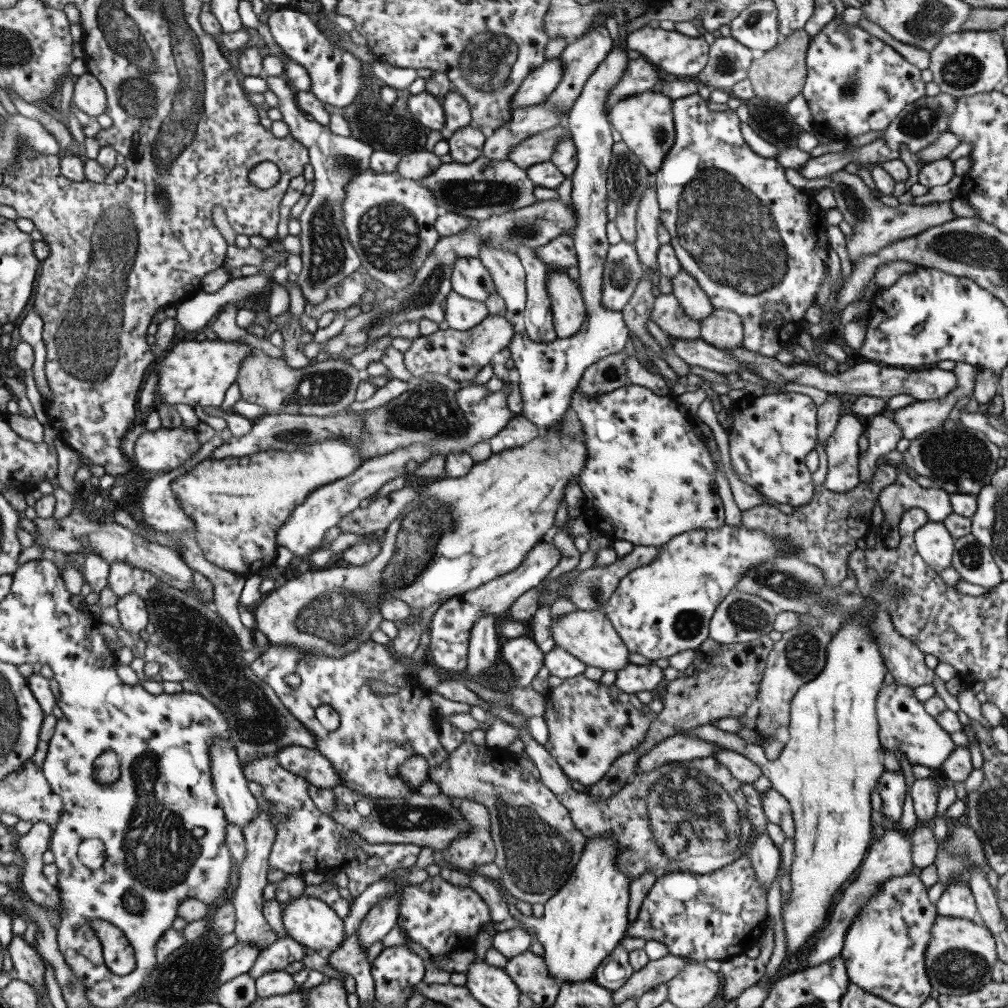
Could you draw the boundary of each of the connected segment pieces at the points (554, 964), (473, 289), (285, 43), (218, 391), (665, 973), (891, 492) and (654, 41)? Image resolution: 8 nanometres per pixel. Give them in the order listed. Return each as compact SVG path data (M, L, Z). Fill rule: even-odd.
M611 836L586 838L569 878L544 902L543 914L537 918L520 914L513 900L504 894L509 912L519 926L536 934L535 939L544 950L541 958L558 984L593 980L600 962L626 934L630 880L618 867L616 852L617 844Z
M456 258L451 264L450 288L463 298L484 302L489 295L496 293L489 272L475 258Z
M273 7L264 16L269 32L282 52L307 71L309 92L321 103L345 107L365 88L361 65L355 56L325 39L310 15L294 9Z
M175 339L167 348L167 354L161 362L156 362L157 385L155 386L155 402L161 402L175 406L187 404L187 406L216 406L219 408L223 400L225 390L236 382L239 365L248 352L255 351L245 343L226 341L223 339L204 339L201 341L179 341Z
M671 954L657 960L648 960L644 967L633 971L616 991L611 992L612 1005L617 1007L626 998L638 998L650 988L667 982L688 961L684 957Z
M899 471L895 480L880 490L876 504L884 514L883 520L875 530L877 544L885 548L895 548L898 545L900 536L897 531L901 515L910 508L920 508L931 522L942 522L943 527L949 532L952 538L957 540L970 533L970 519L959 514L953 514L950 505L949 493L935 486L922 488L916 483L916 479L910 478L905 472Z
M647 24L641 25L625 36L625 48L635 50L645 61L655 66L662 75L671 78L696 77L707 62L708 46L702 36L689 37L675 30L651 28Z

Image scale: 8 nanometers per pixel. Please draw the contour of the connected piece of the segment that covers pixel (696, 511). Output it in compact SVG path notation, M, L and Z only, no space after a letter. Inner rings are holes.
M630 382L607 394L590 397L580 393L580 390L575 386L570 394L568 409L576 414L585 437L586 459L577 482L584 498L581 519L588 531L595 530L603 536L610 537L611 540L628 540L634 546L658 546L665 544L670 538L673 538L676 534L681 534L681 532L687 532L691 529L715 530L724 523L721 499L719 499L715 489L711 489L711 483L714 482L714 464L709 456L709 451L694 433L692 429L693 421L677 410L674 397L671 395L667 397L655 395L648 388Z

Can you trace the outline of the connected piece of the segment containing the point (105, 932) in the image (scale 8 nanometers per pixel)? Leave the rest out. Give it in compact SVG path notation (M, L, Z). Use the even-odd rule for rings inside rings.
M91 919L90 927L102 945L102 956L107 968L114 975L129 974L136 967L134 952L120 930L101 919Z

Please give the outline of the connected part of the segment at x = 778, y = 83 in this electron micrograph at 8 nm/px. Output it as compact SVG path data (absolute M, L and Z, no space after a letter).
M803 29L791 31L772 50L764 52L757 60L752 59L747 71L746 78L751 82L754 95L751 99L740 100L749 112L747 124L759 138L773 144L778 150L796 147L798 134L802 132L787 114L785 104L801 93L805 81L805 55L809 39Z

